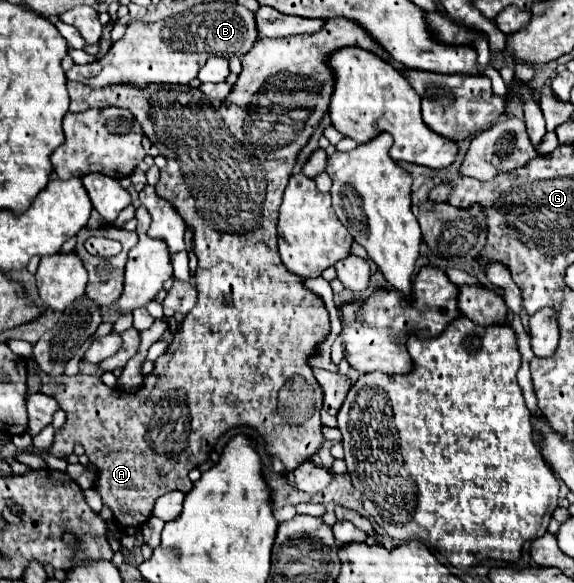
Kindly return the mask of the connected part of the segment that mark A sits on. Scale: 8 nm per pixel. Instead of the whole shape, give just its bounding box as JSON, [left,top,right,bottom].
[29,18,405,528]

